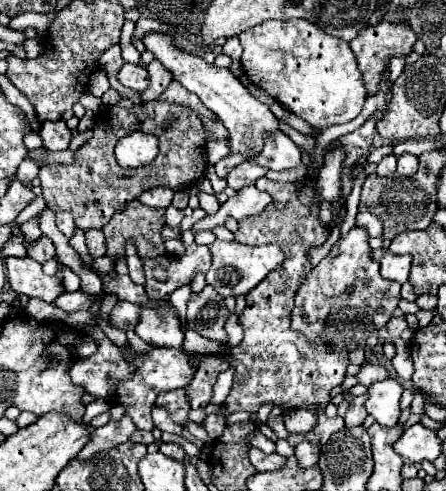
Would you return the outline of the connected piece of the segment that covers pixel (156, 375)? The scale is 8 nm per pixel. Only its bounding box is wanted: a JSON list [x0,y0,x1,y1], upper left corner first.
[112,342,194,430]

